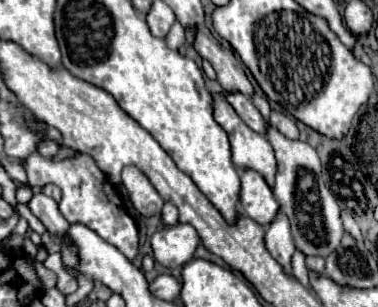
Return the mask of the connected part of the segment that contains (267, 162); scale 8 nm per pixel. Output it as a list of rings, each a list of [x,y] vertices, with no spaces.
[[[213,93],[213,115],[215,121],[223,127],[223,131],[229,135],[231,153],[233,153],[233,165],[239,171],[253,169],[265,177],[265,181],[273,187],[275,185],[275,153],[271,143],[255,131],[251,131],[235,111],[231,111],[231,105],[227,99],[223,99],[223,93]]]

